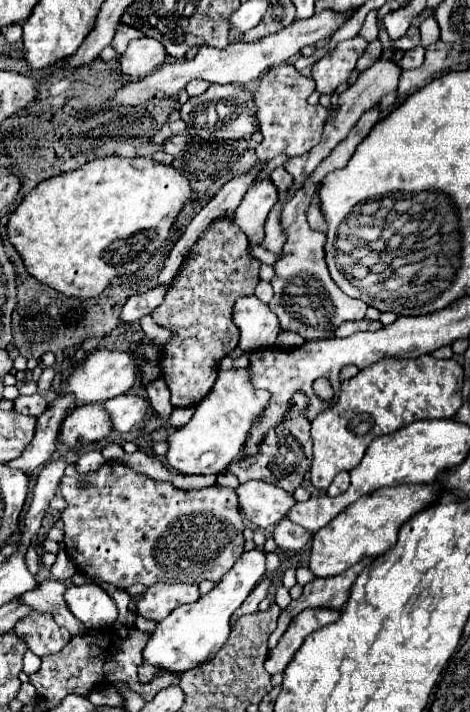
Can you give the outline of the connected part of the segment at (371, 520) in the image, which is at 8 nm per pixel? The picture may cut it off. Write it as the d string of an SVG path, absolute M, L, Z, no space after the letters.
M401 484L393 488L381 488L369 496L359 498L313 536L309 570L317 578L331 578L343 574L347 568L365 558L375 558L383 554L397 542L397 532L401 524L435 498L435 484Z

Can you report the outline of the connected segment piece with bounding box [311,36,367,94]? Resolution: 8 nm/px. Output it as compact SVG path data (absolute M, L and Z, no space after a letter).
M355 36L351 40L339 42L335 50L327 52L319 62L315 62L311 78L317 84L317 92L333 94L339 84L347 82L365 48L367 48L367 40Z

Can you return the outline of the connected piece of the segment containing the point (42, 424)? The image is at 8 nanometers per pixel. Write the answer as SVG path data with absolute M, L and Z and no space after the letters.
M61 394L57 396L51 406L39 416L37 420L37 428L35 428L35 438L31 440L29 448L25 448L25 452L11 460L9 466L19 468L27 474L31 474L33 470L41 468L43 464L47 464L47 460L51 460L51 454L55 452L55 444L57 444L57 434L59 428L67 416L67 410L75 404L75 396L71 394Z

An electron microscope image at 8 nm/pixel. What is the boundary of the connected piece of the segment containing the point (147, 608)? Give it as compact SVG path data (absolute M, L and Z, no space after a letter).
M155 584L147 588L147 592L137 602L135 610L137 614L143 614L145 618L161 622L177 606L195 602L199 596L201 594L197 584Z

